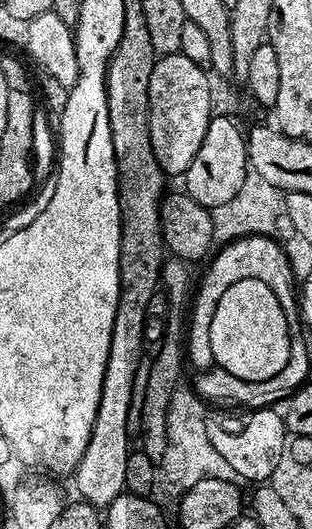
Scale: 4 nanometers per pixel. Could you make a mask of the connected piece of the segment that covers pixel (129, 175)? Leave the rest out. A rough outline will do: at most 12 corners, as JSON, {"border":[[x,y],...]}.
{"border":[[139,22],[107,65],[119,177],[119,303],[101,400],[73,475],[125,490],[145,312],[165,261],[165,175],[149,132],[157,55]]}

